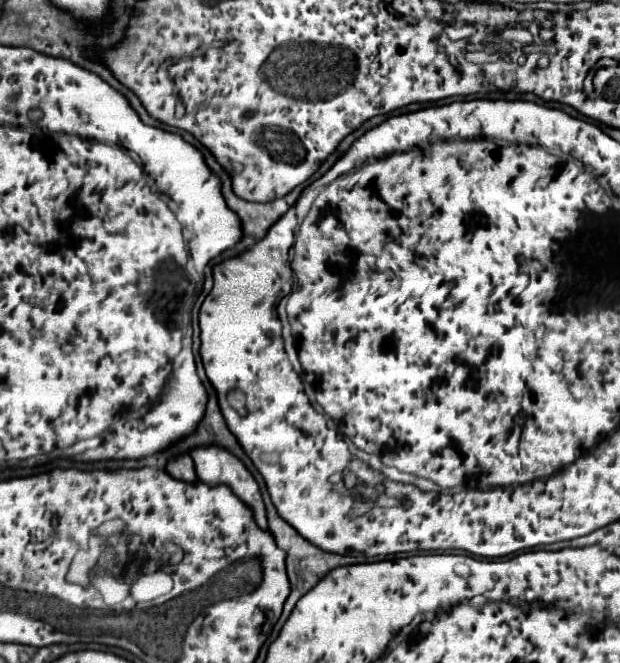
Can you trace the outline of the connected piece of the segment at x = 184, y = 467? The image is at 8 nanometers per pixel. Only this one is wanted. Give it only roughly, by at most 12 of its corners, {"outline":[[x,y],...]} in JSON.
{"outline":[[176,456],[166,472],[184,482],[196,482],[192,458]]}

